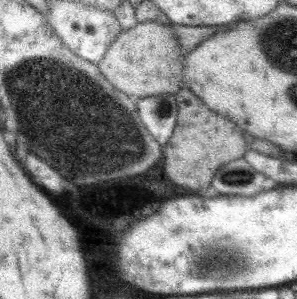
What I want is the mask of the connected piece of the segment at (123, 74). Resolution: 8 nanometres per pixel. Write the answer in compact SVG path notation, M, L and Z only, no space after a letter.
M155 21L136 22L134 27L127 30L120 30L118 36L113 39L108 50L102 56L102 60L96 65L100 75L119 89L126 96L133 100L142 97L151 97L159 94L169 94L175 96L182 85L182 63L185 55L180 55L180 47L176 45L174 38L174 25L164 25Z

